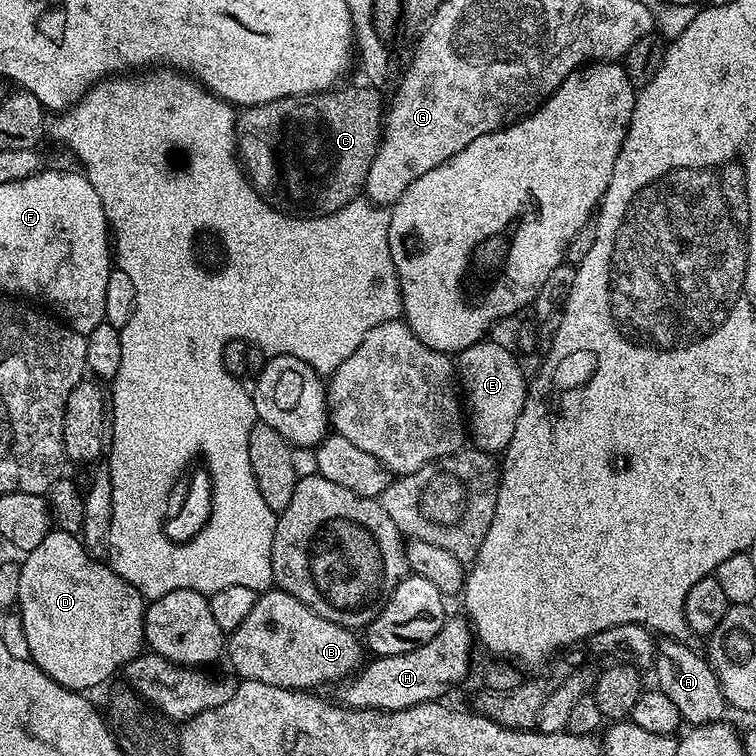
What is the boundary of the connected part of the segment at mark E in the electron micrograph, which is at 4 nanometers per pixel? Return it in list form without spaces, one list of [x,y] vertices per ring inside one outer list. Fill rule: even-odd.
[[[485,338],[471,344],[469,348],[463,348],[455,361],[454,367],[462,381],[462,392],[466,397],[470,440],[482,452],[503,453],[510,438],[514,438],[514,426],[518,426],[518,414],[522,414],[529,386],[529,381],[526,376],[524,380],[524,372],[516,361],[516,354],[513,349],[503,348],[491,338]]]

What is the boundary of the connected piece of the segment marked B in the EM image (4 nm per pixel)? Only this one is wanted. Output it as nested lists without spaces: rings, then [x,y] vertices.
[[[268,590],[257,595],[246,622],[227,637],[226,660],[227,656],[241,681],[316,690],[319,684],[347,681],[361,667],[366,652],[353,629],[322,618],[290,594]]]

